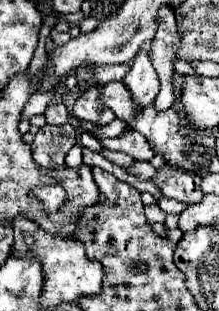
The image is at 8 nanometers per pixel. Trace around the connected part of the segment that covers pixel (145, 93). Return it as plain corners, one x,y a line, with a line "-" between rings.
140,50
134,56
132,68
124,76
122,82
126,84
126,88
132,96
136,112
154,104
154,100
160,92
160,82
158,82
158,74
156,74
156,70
148,58
148,50

